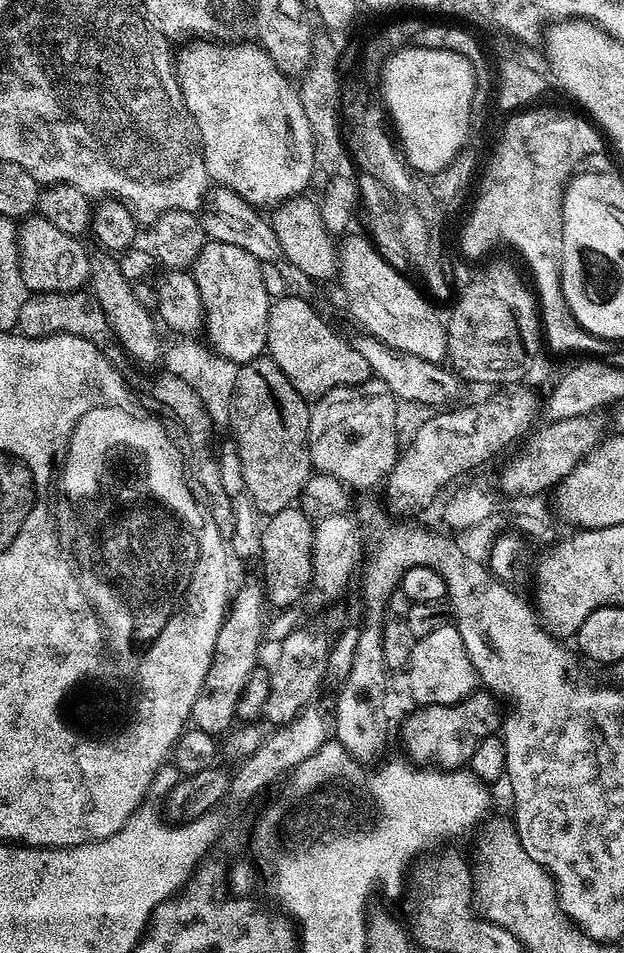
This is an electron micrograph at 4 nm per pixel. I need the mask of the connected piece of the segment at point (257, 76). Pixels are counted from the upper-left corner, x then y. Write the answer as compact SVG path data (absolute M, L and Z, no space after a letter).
M210 42L185 43L181 47L184 49L174 56L176 81L182 90L186 110L190 110L196 119L209 181L240 195L253 208L265 210L292 196L301 195L307 189L313 169L313 143L310 122L306 122L306 113L302 111L297 85L281 74L263 48L255 43L244 43L235 46Z

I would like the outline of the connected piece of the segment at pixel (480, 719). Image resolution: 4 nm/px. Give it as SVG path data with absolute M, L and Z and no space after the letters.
M476 690L472 692L471 695L468 695L465 697L464 700L458 701L457 704L450 704L450 705L426 705L426 706L416 706L413 707L413 712L409 714L408 717L405 718L404 720L404 725L401 726L400 728L400 734L404 738L404 744L406 747L409 748L410 751L412 751L412 754L414 757L412 757L415 761L418 762L444 762L440 760L446 760L450 762L449 764L456 763L460 764L463 763L464 761L467 761L470 756L470 749L473 747L474 741L488 733L491 733L493 729L497 727L498 724L498 712L496 716L496 704L497 701L493 699L491 695L487 691L484 690Z

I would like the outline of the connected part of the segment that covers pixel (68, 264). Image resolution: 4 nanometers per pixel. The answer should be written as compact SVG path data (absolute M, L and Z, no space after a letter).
M39 214L27 217L19 227L18 246L22 280L31 293L81 291L90 280L91 264L79 237L68 235Z

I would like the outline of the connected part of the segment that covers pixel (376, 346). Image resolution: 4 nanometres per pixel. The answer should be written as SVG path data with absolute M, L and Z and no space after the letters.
M362 334L358 339L353 339L352 345L362 355L368 365L372 368L373 375L386 382L388 389L399 401L414 402L433 408L446 408L455 405L462 394L464 382L452 369L442 365L428 362L418 358L417 355L406 354L396 348L386 346L381 340L373 336Z

